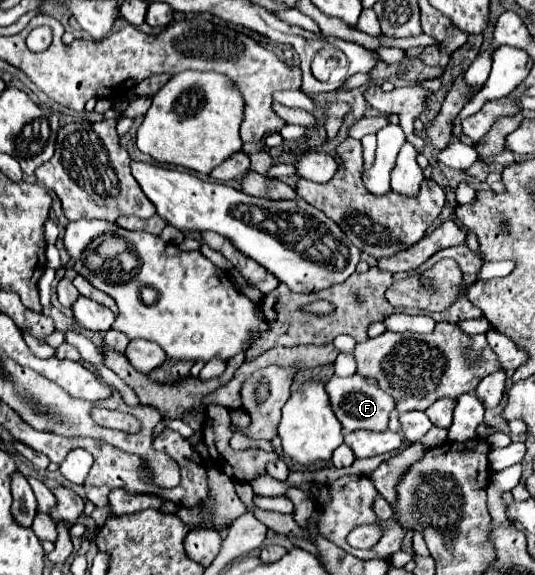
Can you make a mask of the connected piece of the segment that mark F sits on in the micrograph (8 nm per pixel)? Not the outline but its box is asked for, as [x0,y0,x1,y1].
[326,373,394,433]

